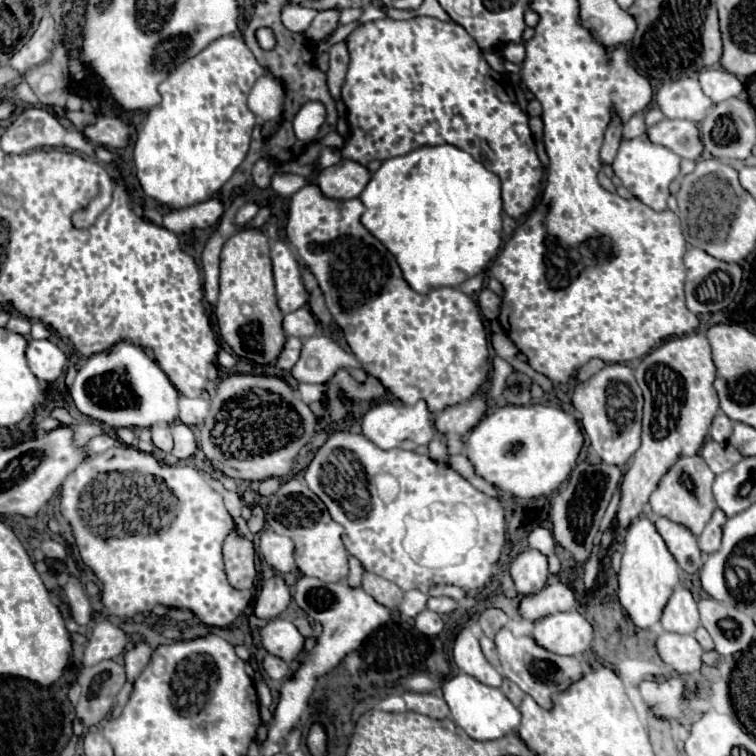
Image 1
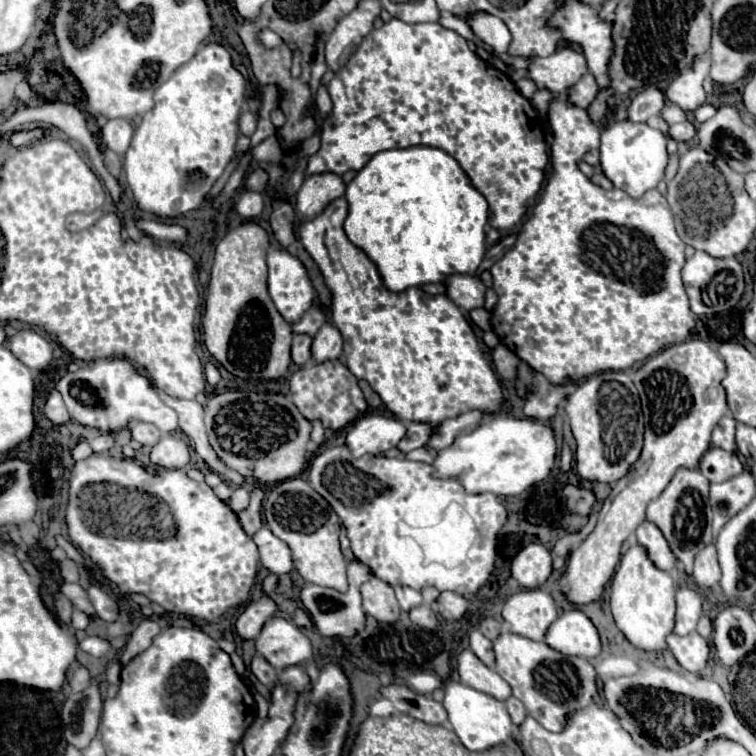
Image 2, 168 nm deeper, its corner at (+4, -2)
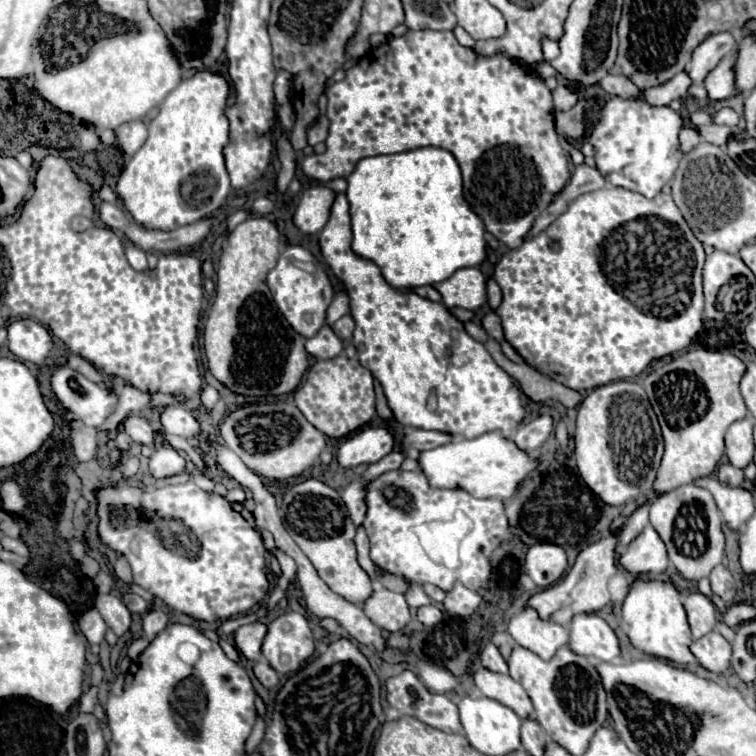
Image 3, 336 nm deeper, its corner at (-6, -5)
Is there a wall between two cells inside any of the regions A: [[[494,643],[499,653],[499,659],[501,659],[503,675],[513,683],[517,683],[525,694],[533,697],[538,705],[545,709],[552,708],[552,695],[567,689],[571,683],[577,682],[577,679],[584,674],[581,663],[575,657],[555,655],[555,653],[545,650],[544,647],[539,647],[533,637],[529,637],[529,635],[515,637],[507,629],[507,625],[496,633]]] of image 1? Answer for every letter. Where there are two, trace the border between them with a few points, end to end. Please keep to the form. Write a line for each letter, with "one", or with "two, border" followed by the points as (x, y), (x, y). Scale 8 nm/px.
A: one

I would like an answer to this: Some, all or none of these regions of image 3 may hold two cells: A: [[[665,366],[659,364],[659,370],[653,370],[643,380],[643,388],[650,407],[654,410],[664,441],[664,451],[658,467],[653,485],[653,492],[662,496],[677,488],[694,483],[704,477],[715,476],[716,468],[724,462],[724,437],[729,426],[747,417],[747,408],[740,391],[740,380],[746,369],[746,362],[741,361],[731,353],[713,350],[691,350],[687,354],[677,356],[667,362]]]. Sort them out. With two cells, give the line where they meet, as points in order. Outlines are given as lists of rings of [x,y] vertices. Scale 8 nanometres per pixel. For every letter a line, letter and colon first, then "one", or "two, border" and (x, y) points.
A: one

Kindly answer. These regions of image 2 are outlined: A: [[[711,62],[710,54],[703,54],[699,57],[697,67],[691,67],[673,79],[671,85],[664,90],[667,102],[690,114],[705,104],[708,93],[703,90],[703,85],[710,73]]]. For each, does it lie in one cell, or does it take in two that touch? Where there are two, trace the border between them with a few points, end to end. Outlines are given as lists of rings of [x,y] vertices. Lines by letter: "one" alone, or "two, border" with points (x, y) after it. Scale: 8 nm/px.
A: one

